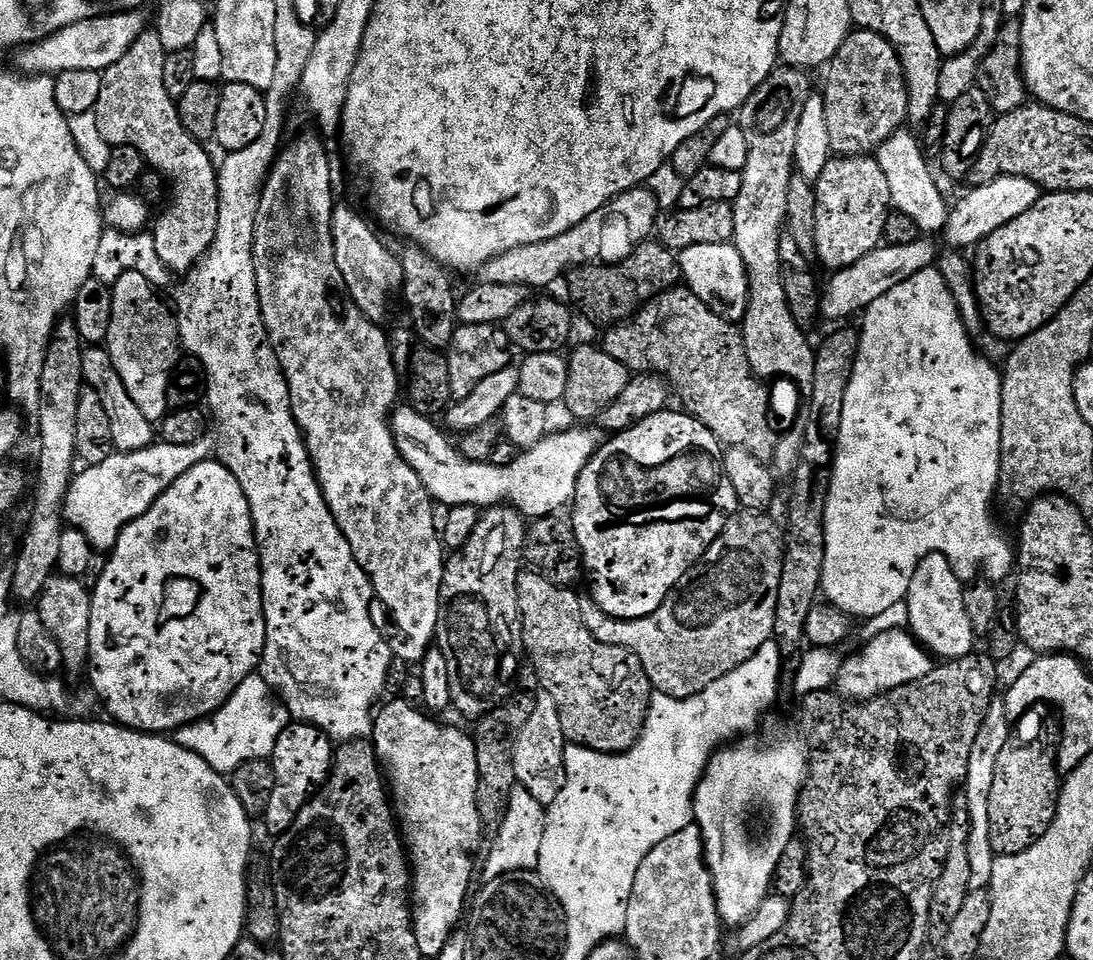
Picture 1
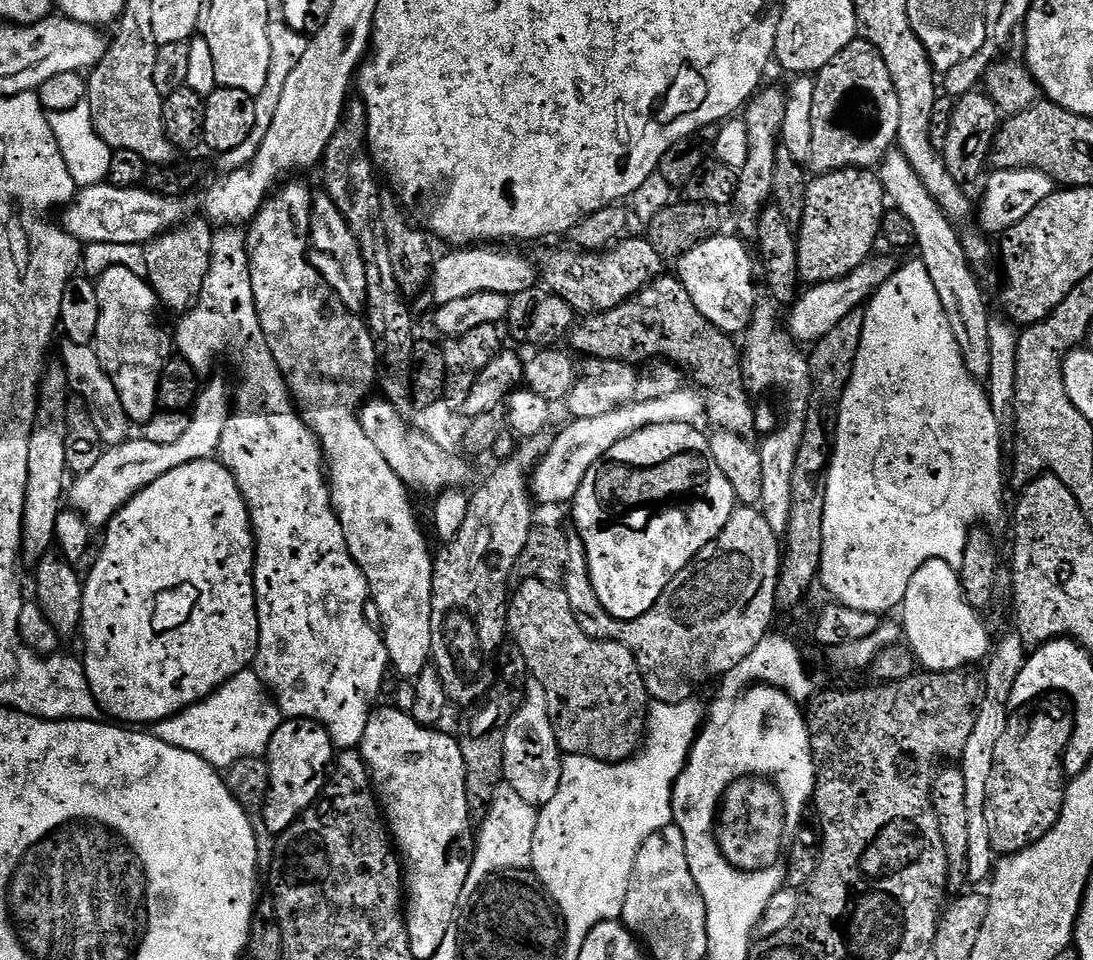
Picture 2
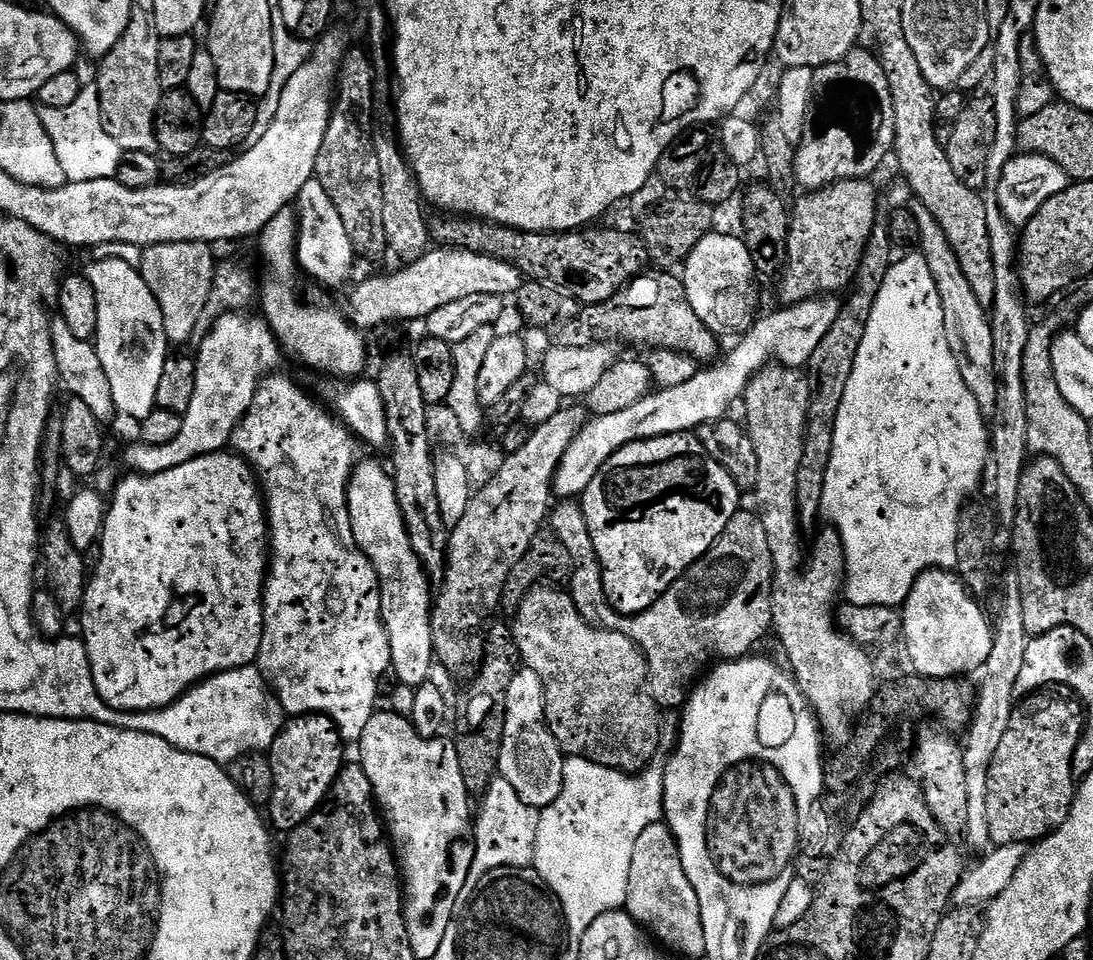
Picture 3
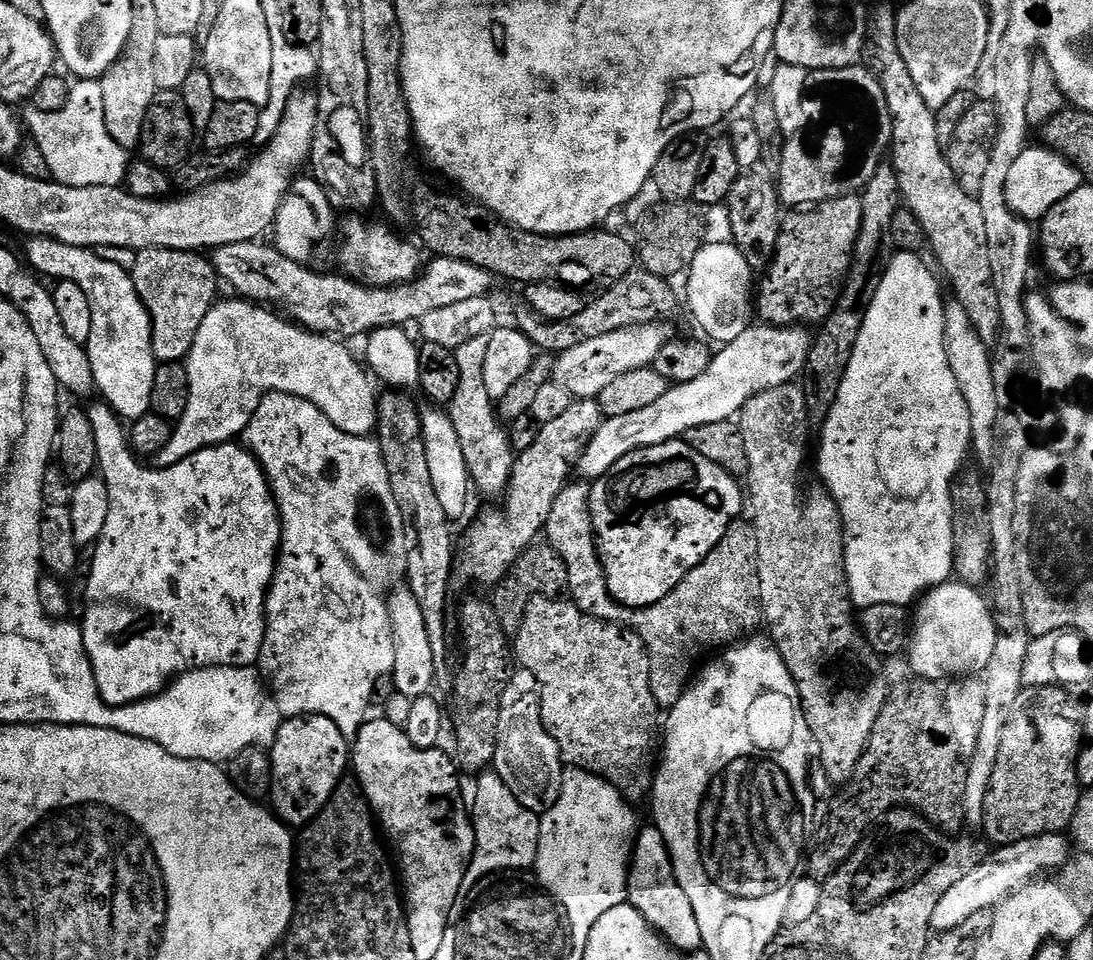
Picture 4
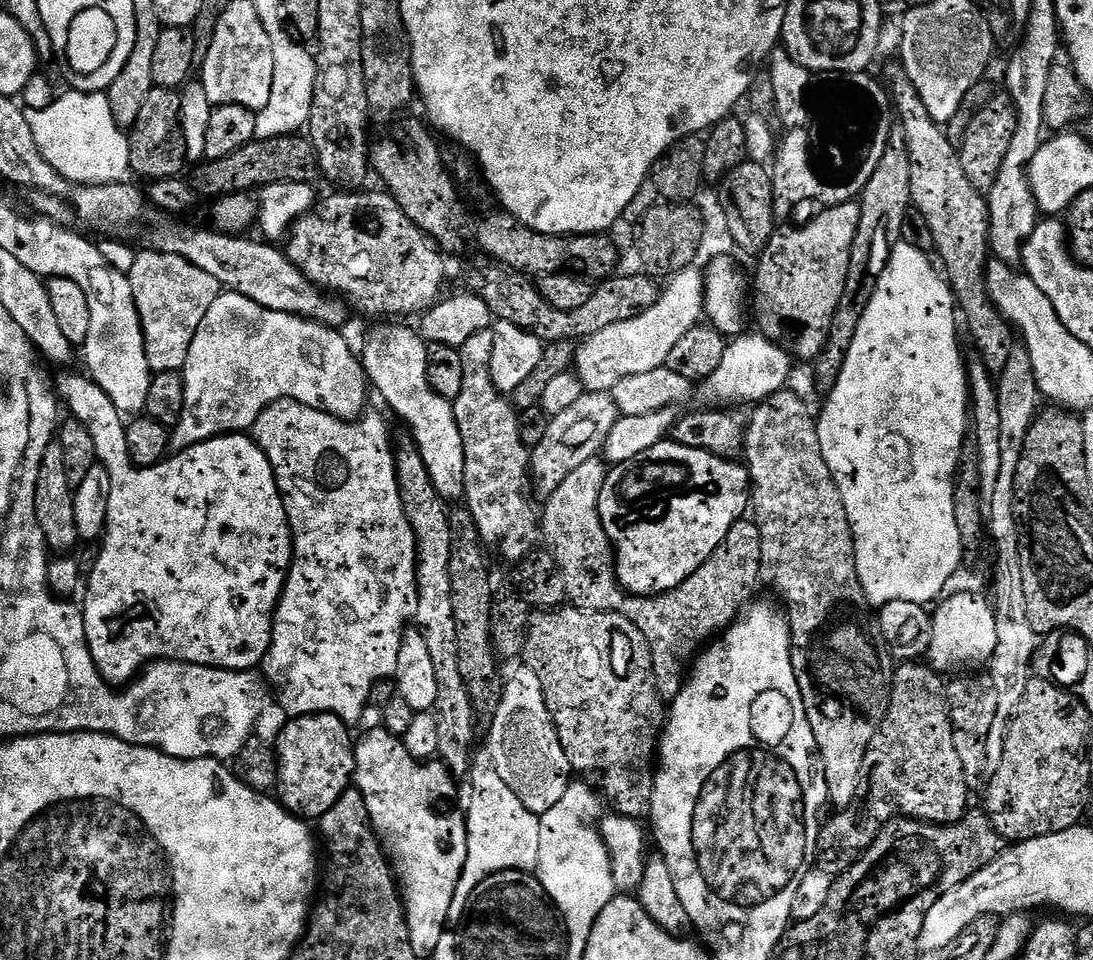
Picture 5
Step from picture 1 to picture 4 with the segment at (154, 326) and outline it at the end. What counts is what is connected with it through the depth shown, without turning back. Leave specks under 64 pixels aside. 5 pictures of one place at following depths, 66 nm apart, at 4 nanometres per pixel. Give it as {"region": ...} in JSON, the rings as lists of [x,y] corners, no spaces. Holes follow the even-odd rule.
{"region":[[[33,236],[27,242],[27,263],[41,277],[56,276],[57,281],[74,282],[82,286],[86,298],[90,298],[94,322],[86,347],[99,395],[104,395],[101,396],[103,403],[128,422],[149,415],[158,361],[152,345],[152,318],[138,296],[131,271],[102,258],[99,251],[91,248],[64,245],[46,236]]]}

